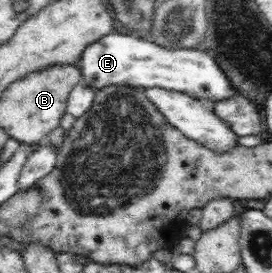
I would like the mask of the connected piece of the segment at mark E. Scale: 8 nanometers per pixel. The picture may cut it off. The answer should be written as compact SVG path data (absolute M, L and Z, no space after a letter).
M117 31L105 34L97 42L86 46L77 64L81 68L82 83L96 91L110 85L160 88L187 94L207 104L238 95L228 76L208 53L195 48L164 48L144 38L134 38Z

